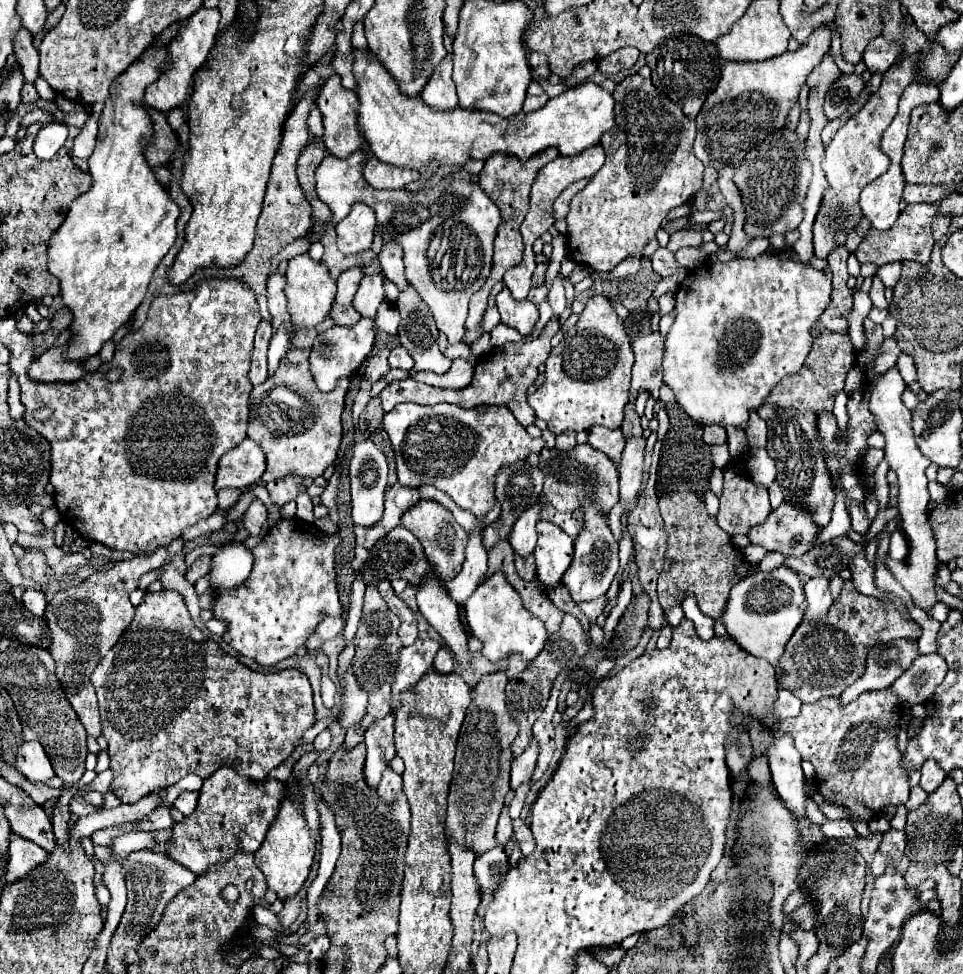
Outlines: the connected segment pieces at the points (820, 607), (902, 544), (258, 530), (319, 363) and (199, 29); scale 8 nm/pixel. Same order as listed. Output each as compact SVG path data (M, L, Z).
M816 576L810 578L804 584L804 592L806 592L806 602L808 602L808 610L806 610L806 620L812 618L820 618L822 614L826 614L826 610L832 606L832 594L830 594L830 580L826 576Z
M896 530L892 532L892 538L890 538L890 558L894 560L904 560L908 556L908 542L906 542L906 536Z
M252 500L248 510L244 512L244 528L250 532L250 536L260 536L266 524L266 506L260 500Z
M360 318L354 326L332 326L320 332L314 338L312 352L310 352L310 372L314 376L316 386L322 392L334 390L340 378L350 378L358 370L364 358L368 358L372 346L374 346L374 320L372 318Z
M200 8L196 14L190 16L188 24L184 28L180 28L178 36L174 36L172 42L168 44L170 68L160 76L160 80L156 80L154 84L150 84L146 88L146 96L144 96L146 106L156 108L160 112L168 112L168 110L180 108L188 100L188 88L190 88L192 76L206 62L206 58L208 58L208 54L210 54L210 50L216 42L218 22L220 22L220 12L218 10Z

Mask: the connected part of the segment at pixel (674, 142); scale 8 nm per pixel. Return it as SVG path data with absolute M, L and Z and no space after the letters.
M640 74L626 76L622 82L616 84L612 96L616 100L616 124L600 138L600 144L606 152L606 162L602 170L598 170L596 176L588 182L588 186L572 198L570 212L566 216L568 258L576 264L590 266L592 270L600 272L612 270L618 262L628 256L642 256L644 246L652 238L656 238L656 230L660 228L664 216L672 208L686 204L694 198L696 192L700 192L704 172L704 164L692 152L692 142L696 134L694 120L684 116L682 108L670 98L662 96L650 80L642 78Z

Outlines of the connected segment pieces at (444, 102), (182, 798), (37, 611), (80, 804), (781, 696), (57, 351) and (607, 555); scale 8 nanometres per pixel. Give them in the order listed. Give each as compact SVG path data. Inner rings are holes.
M446 54L446 58L436 66L436 70L432 72L420 96L424 98L424 102L440 110L456 108L458 96L456 96L456 86L452 80L452 56L450 54Z
M182 792L176 802L174 802L174 808L178 808L184 816L190 816L198 804L198 792Z
M28 588L22 596L22 602L26 606L26 610L30 610L34 616L42 616L48 606L48 600L44 596L42 590L36 590L36 588Z
M78 794L78 796L74 796L72 800L70 800L70 812L74 812L76 816L80 816L80 818L84 818L84 816L88 816L90 812L94 812L96 808L94 806L90 806L88 802L84 802L84 798Z
M778 690L778 694L776 694L776 702L774 702L774 716L778 718L778 720L784 720L786 718L790 718L790 716L798 716L800 714L800 706L802 706L802 702L800 702L800 698L796 698L790 690Z
M64 330L62 336L56 340L52 348L48 348L42 356L38 356L32 366L30 366L30 376L32 380L42 380L42 382L72 382L80 380L88 370L84 362L68 360L62 358L64 346L68 344L72 332Z
M592 498L582 500L580 512L584 516L584 526L578 538L574 540L574 548L576 548L574 560L570 568L564 572L562 582L568 586L574 602L588 602L588 600L604 596L618 572L618 540L614 538L608 526L606 512L600 510Z

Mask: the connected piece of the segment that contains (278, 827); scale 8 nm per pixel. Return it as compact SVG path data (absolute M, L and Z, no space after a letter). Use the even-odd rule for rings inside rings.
M284 798L282 806L278 810L276 822L272 822L272 826L266 834L266 840L254 852L254 862L260 868L260 872L264 874L268 890L274 890L278 900L282 900L282 902L288 898L294 898L300 892L302 884L306 882L306 876L312 866L312 856L314 856L314 842L310 838L308 822L306 822L304 814L300 812L300 808L290 798Z

